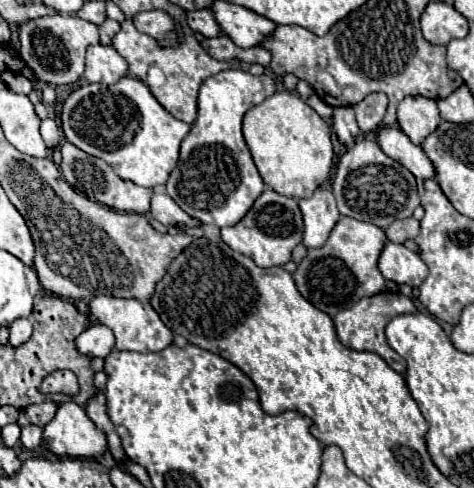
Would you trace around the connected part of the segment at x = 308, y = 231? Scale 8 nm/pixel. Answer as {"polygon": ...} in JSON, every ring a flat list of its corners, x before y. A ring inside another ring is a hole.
{"polygon":[[318,189,310,199,298,201,298,205,302,211,302,219,304,219,302,243,308,249,324,247,330,231,334,229,336,221,340,219,332,191]]}

